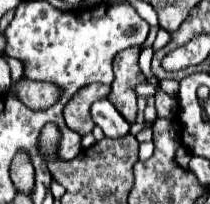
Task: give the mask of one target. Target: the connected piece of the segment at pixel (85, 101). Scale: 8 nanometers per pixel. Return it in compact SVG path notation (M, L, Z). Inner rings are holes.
M89 84L85 88L81 88L65 106L63 110L63 116L65 116L65 122L71 130L79 132L81 136L89 134L93 130L93 120L91 120L91 114L89 114L89 108L91 108L91 102L93 100L99 100L99 98L105 98L109 94L109 86L105 84Z

